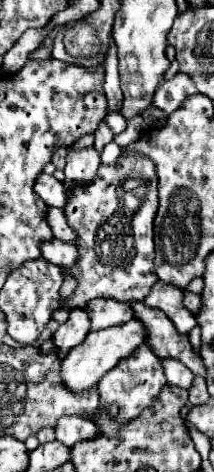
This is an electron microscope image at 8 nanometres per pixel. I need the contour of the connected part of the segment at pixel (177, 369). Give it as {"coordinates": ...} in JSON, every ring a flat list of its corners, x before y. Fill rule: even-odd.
{"coordinates":[[164,359,164,373,166,373,166,381,170,385,182,387,182,389,190,389,192,381,194,381,194,373,190,373,188,367,184,367,180,361,172,361,172,359]]}

